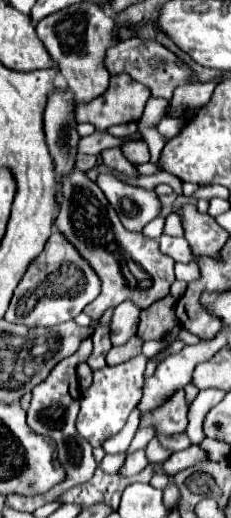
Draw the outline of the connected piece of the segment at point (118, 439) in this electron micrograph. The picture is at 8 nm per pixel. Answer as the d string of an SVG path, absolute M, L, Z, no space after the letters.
M135 407L135 409L131 411L125 427L123 427L117 435L113 435L111 439L107 439L107 441L103 443L105 453L115 455L115 453L123 453L123 451L129 447L129 443L133 441L133 435L137 433L139 427L139 416L139 409Z

